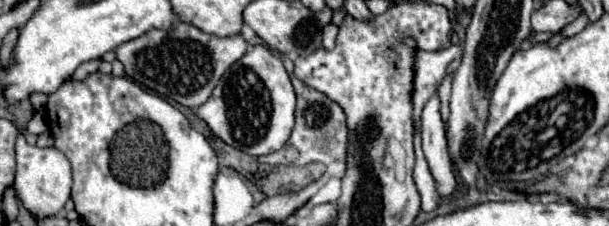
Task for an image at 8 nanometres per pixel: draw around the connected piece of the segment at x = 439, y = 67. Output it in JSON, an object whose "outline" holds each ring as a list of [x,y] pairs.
{"outline":[[[450,45],[450,49],[442,49],[438,53],[416,55],[416,77],[414,77],[414,127],[420,131],[422,109],[426,101],[436,93],[438,83],[446,75],[446,67],[464,55],[462,45]]]}

